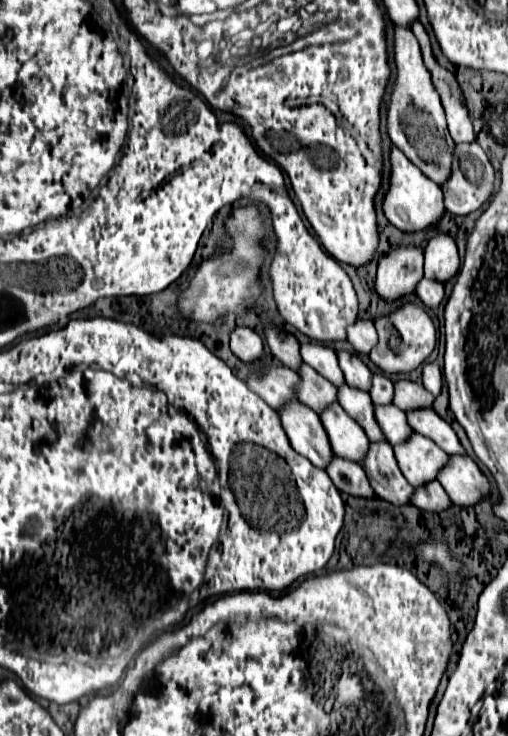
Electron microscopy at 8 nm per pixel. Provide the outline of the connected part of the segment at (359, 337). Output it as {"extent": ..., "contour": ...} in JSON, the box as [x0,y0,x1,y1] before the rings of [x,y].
{"extent":[347,317,377,355],"contour":[[[359,317],[355,325],[347,329],[347,341],[353,345],[353,349],[359,355],[369,355],[371,349],[377,345],[377,331],[371,321],[365,321]]]}

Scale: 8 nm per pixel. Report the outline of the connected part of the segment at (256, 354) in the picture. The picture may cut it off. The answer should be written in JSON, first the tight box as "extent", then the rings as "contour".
{"extent":[231,327,263,363],"contour":[[[237,327],[231,333],[231,351],[243,363],[255,363],[263,359],[263,341],[253,329]]]}

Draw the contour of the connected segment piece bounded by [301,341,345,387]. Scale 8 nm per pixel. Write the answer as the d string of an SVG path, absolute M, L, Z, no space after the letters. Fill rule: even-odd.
M309 341L309 343L301 345L301 357L319 375L325 375L325 379L329 379L335 387L341 387L341 383L345 383L343 371L341 371L341 367L337 363L337 355L335 355L335 351L331 347Z

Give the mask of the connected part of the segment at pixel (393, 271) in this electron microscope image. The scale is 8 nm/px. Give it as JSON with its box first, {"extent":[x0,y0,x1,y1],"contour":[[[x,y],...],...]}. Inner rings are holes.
{"extent":[375,249,423,303],"contour":[[[393,249],[379,259],[375,291],[381,299],[393,303],[401,297],[413,295],[417,283],[423,279],[423,251],[421,249]]]}

